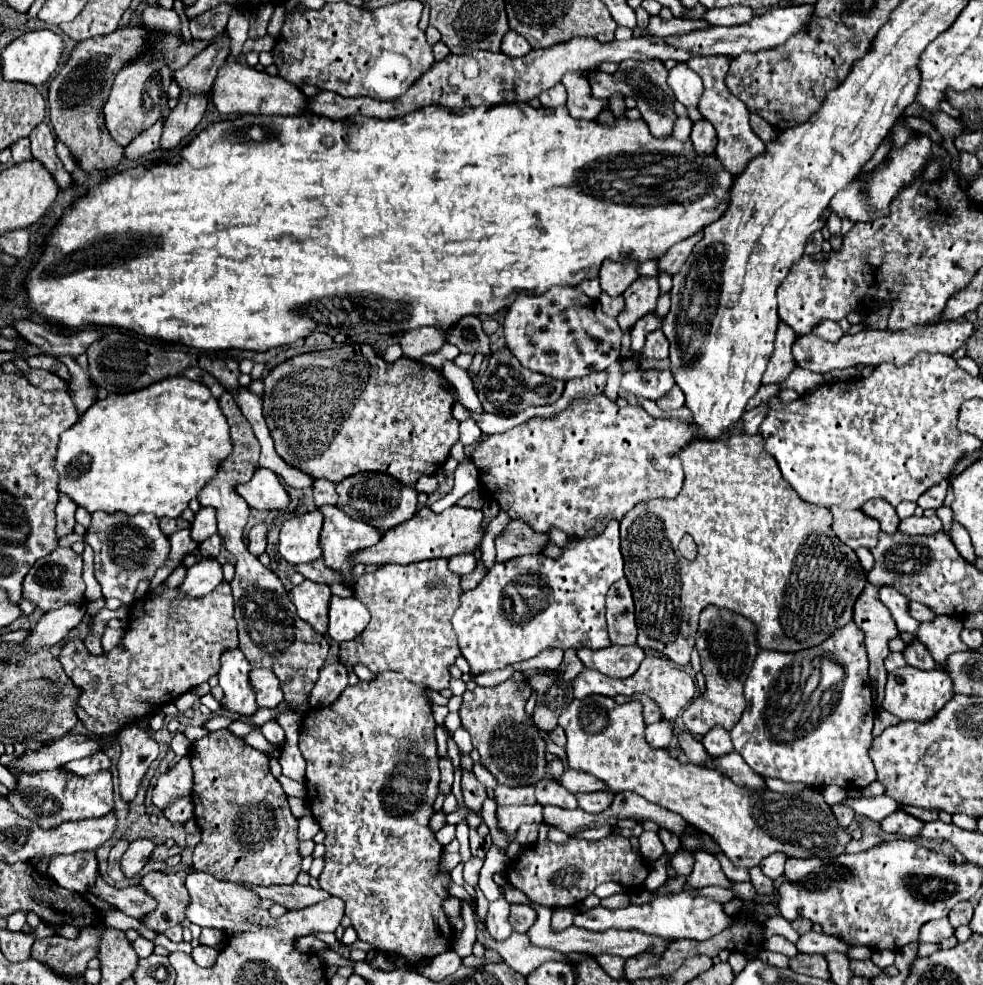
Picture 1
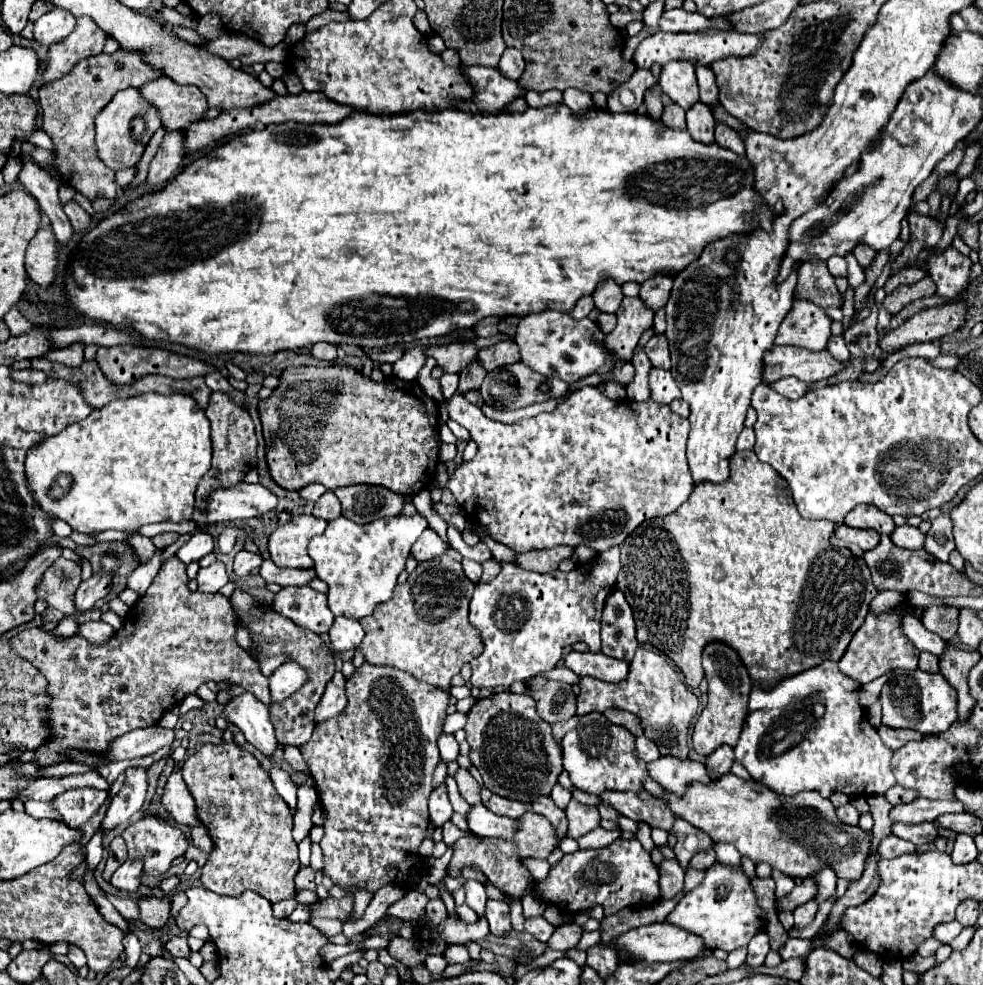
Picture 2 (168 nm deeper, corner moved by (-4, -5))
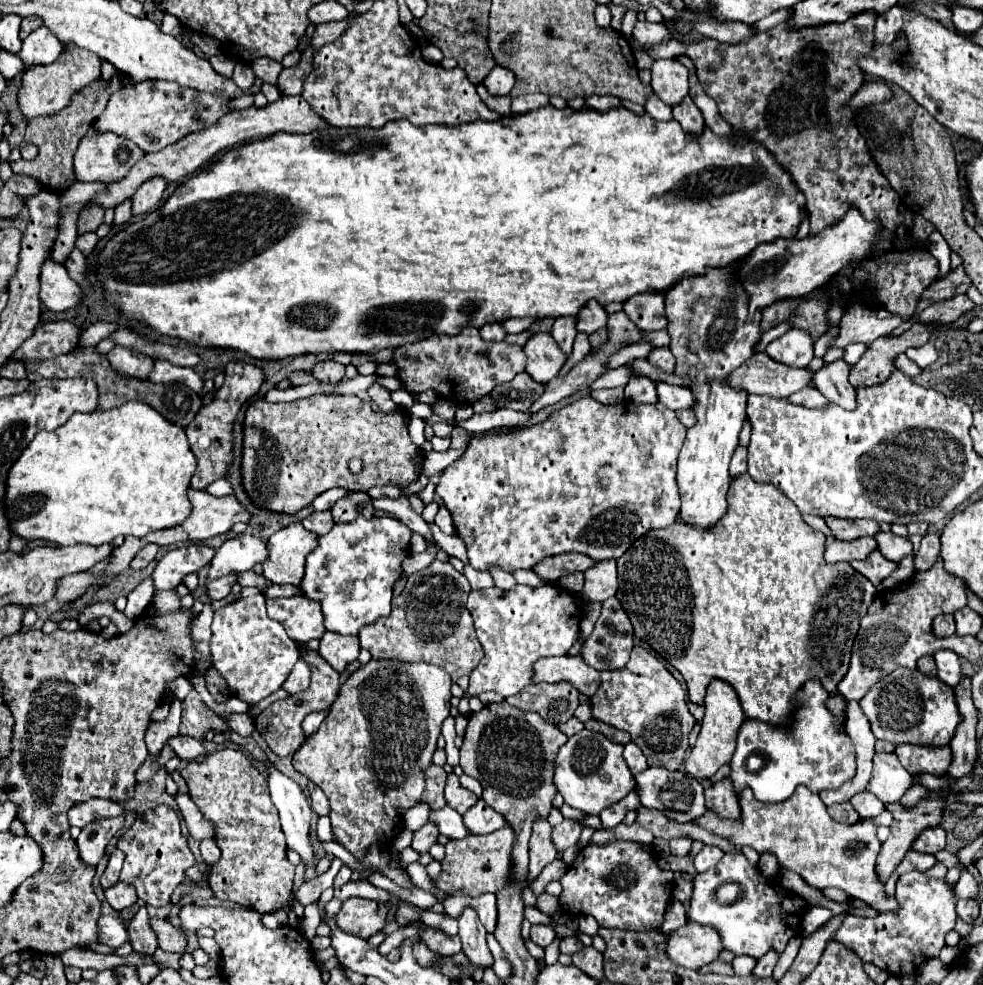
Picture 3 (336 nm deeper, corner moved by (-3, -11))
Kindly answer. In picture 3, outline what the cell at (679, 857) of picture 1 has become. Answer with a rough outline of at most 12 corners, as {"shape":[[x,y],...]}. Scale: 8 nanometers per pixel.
{"shape":[[714,845],[694,857],[696,871],[714,867],[724,855],[722,849]]}

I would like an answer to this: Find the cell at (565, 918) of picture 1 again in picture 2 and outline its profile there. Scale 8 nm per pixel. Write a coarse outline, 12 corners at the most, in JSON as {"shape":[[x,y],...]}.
{"shape":[[561,925],[551,935],[551,949],[567,951],[579,943],[583,929]]}

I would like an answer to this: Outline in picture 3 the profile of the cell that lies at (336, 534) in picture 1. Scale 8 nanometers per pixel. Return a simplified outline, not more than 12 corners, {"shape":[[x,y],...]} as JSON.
{"shape":[[390,515],[334,525],[302,595],[358,635],[390,615],[412,531]]}

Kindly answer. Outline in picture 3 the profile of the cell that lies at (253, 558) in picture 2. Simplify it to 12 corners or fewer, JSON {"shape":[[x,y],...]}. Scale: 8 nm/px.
{"shape":[[236,573],[214,579],[206,585],[212,601],[230,593],[236,583]]}

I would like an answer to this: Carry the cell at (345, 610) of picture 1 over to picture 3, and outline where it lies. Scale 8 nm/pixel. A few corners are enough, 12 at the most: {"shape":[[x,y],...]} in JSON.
{"shape":[[326,631],[318,655],[338,673],[356,661],[358,637]]}

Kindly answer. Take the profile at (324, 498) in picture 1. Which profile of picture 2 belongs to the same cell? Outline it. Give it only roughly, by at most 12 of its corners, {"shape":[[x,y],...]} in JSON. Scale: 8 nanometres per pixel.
{"shape":[[333,491],[315,503],[313,515],[325,521],[341,517],[341,503]]}

